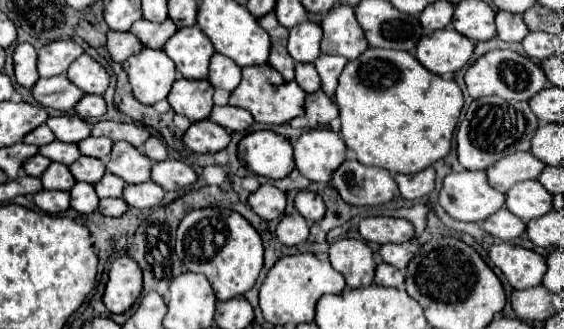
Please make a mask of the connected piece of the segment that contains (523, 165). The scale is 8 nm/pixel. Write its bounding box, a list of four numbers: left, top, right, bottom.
[486,152,546,192]

